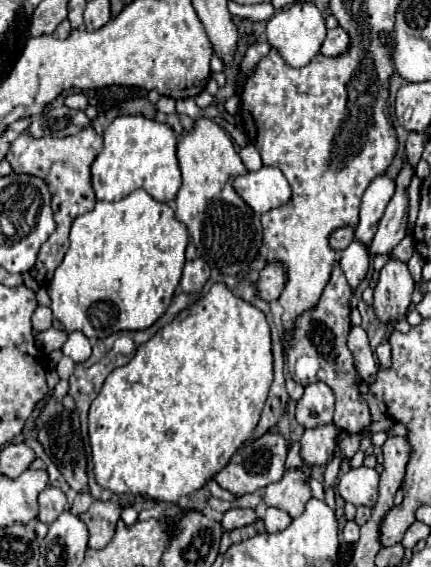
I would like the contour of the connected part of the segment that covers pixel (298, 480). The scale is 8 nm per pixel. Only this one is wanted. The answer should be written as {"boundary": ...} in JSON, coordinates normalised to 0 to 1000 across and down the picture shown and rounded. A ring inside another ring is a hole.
{"boundary":[[[705,827],[664,831],[645,852],[626,852],[613,862],[613,887],[664,901],[677,915],[701,908],[710,884],[724,877],[715,855],[715,834]]]}

